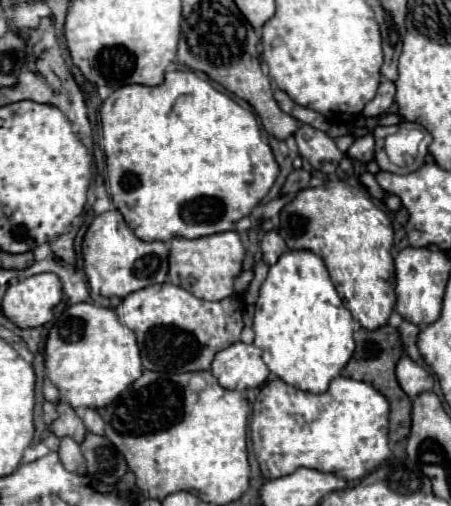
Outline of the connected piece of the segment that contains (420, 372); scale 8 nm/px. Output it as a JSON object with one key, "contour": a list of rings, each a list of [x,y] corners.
{"contour":[[[403,356],[399,360],[397,380],[409,398],[415,398],[415,394],[423,394],[423,390],[433,388],[433,376],[425,368],[415,364],[409,356]]]}

